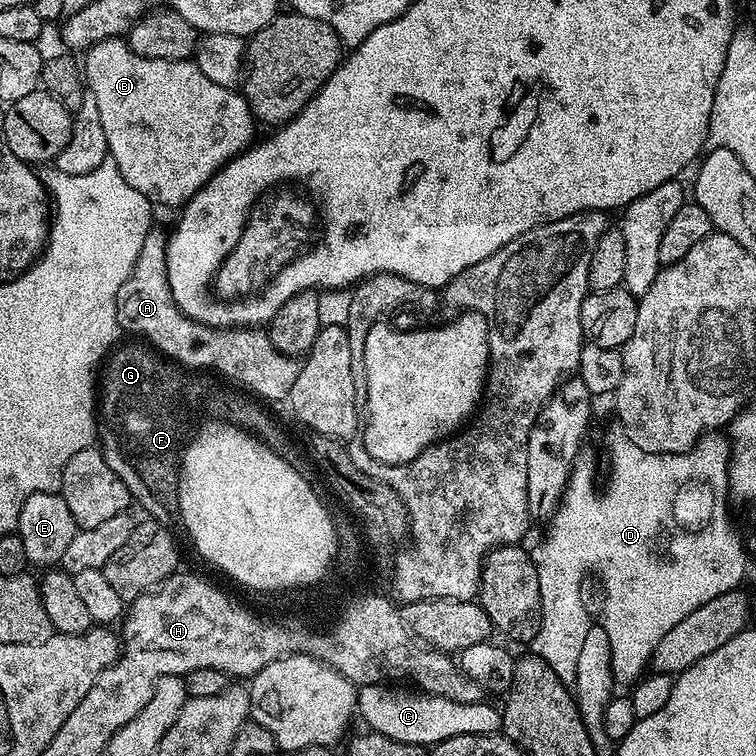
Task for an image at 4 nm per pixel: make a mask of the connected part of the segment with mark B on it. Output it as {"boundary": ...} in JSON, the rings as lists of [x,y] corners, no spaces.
{"boundary":[[[113,38],[98,42],[83,53],[82,75],[87,91],[98,102],[98,118],[102,118],[102,130],[106,130],[111,163],[154,206],[165,204],[179,209],[187,204],[229,160],[248,149],[257,135],[258,121],[243,95],[210,82],[191,59],[142,58],[134,54],[127,39]]]}

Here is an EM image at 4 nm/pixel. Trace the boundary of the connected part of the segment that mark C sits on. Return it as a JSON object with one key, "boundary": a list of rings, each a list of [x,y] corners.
{"boundary":[[[388,684],[361,685],[357,691],[357,713],[371,731],[403,744],[419,744],[423,748],[454,736],[495,735],[503,727],[503,715],[497,707],[495,709],[485,702],[459,703],[444,696]]]}

